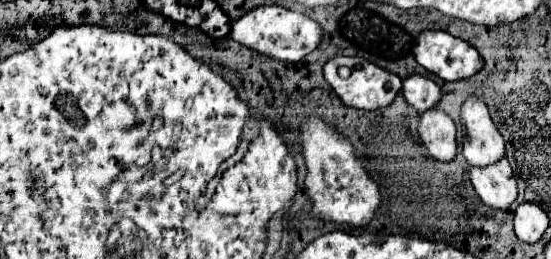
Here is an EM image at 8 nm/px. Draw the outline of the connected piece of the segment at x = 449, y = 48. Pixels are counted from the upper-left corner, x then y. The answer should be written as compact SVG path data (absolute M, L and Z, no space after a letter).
M423 31L415 43L415 59L443 81L467 79L483 69L477 49L443 31Z

